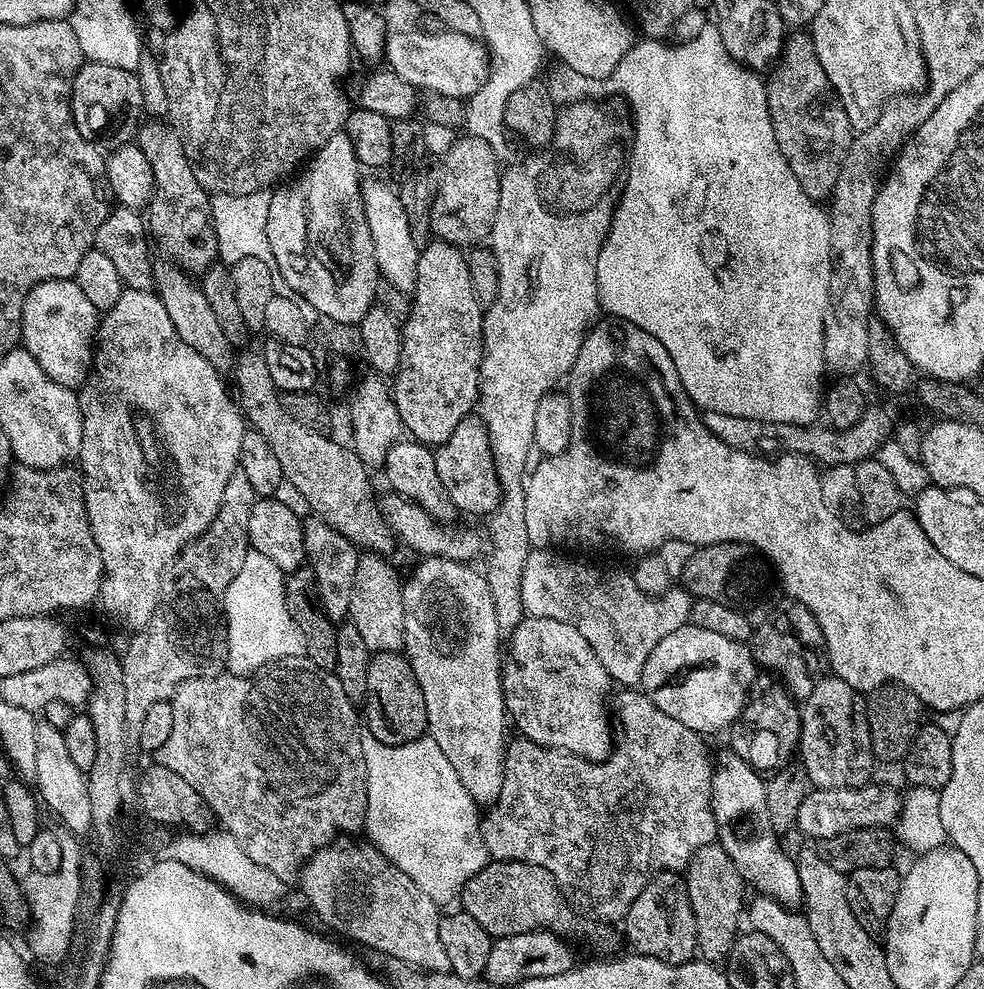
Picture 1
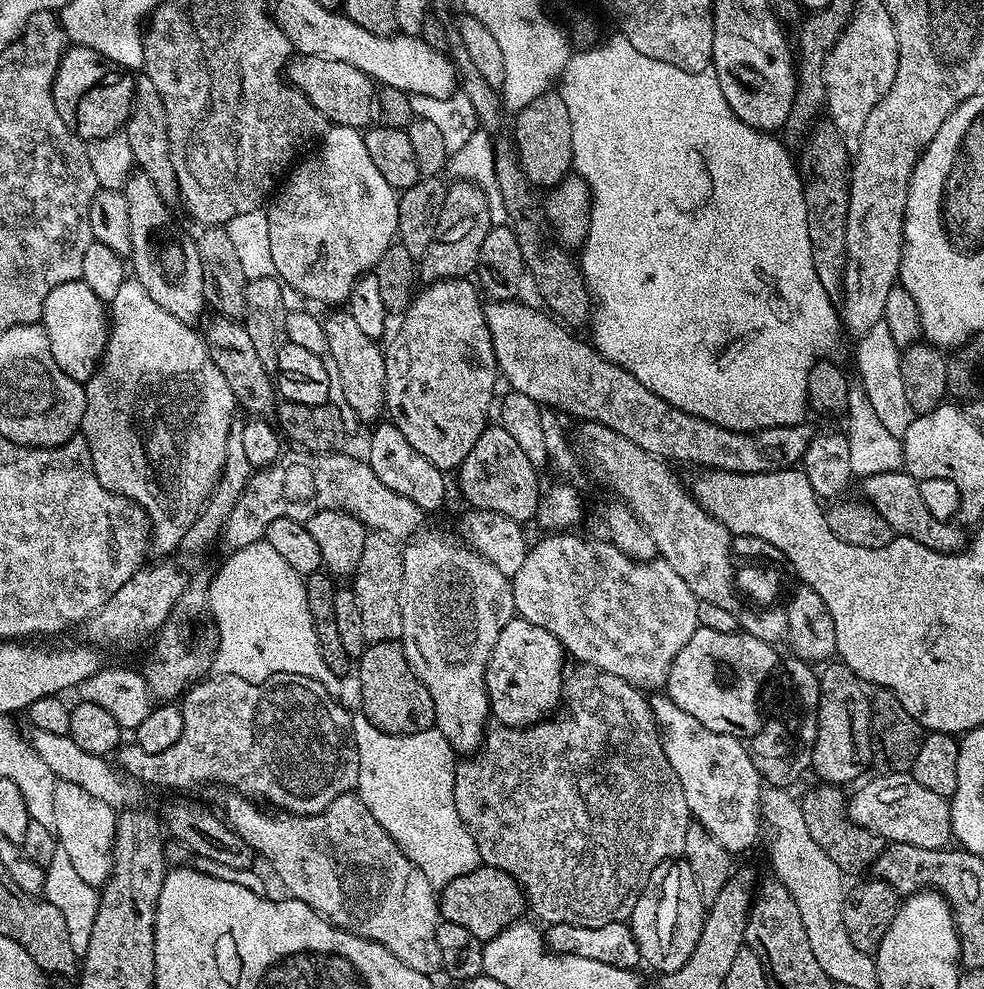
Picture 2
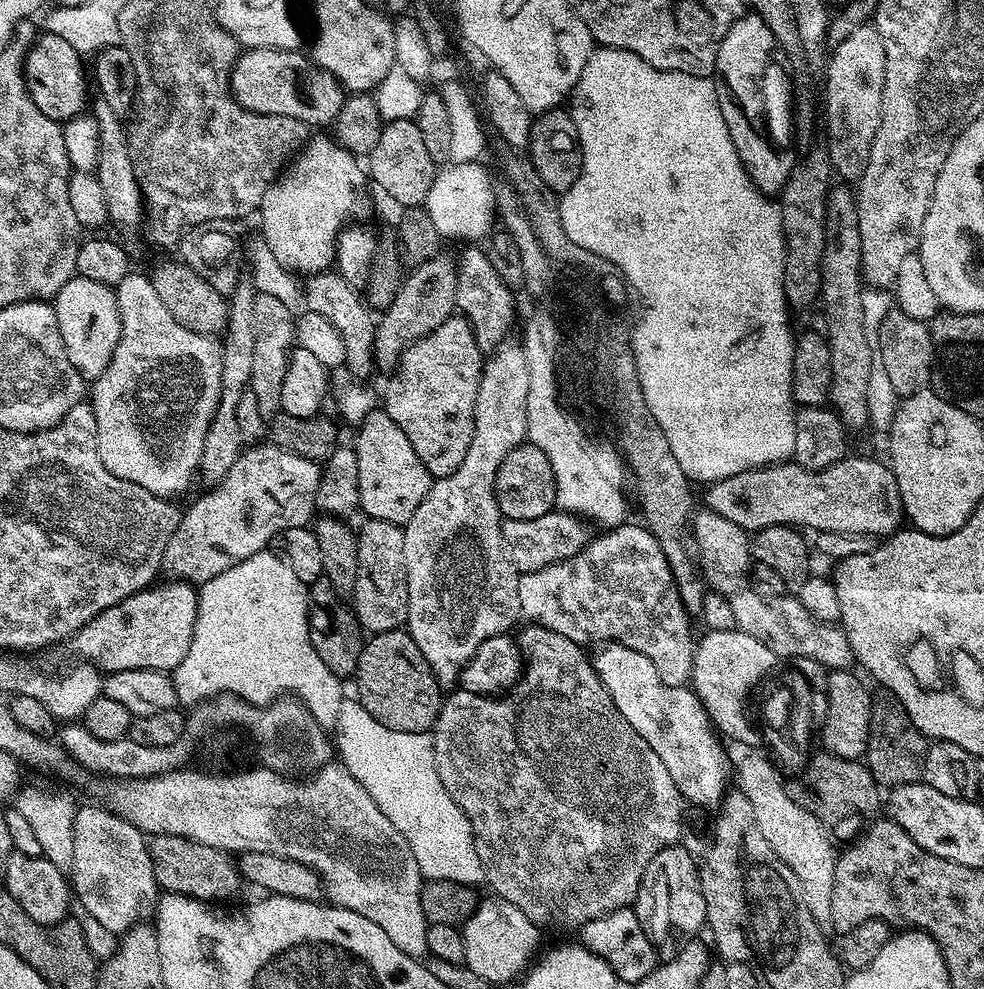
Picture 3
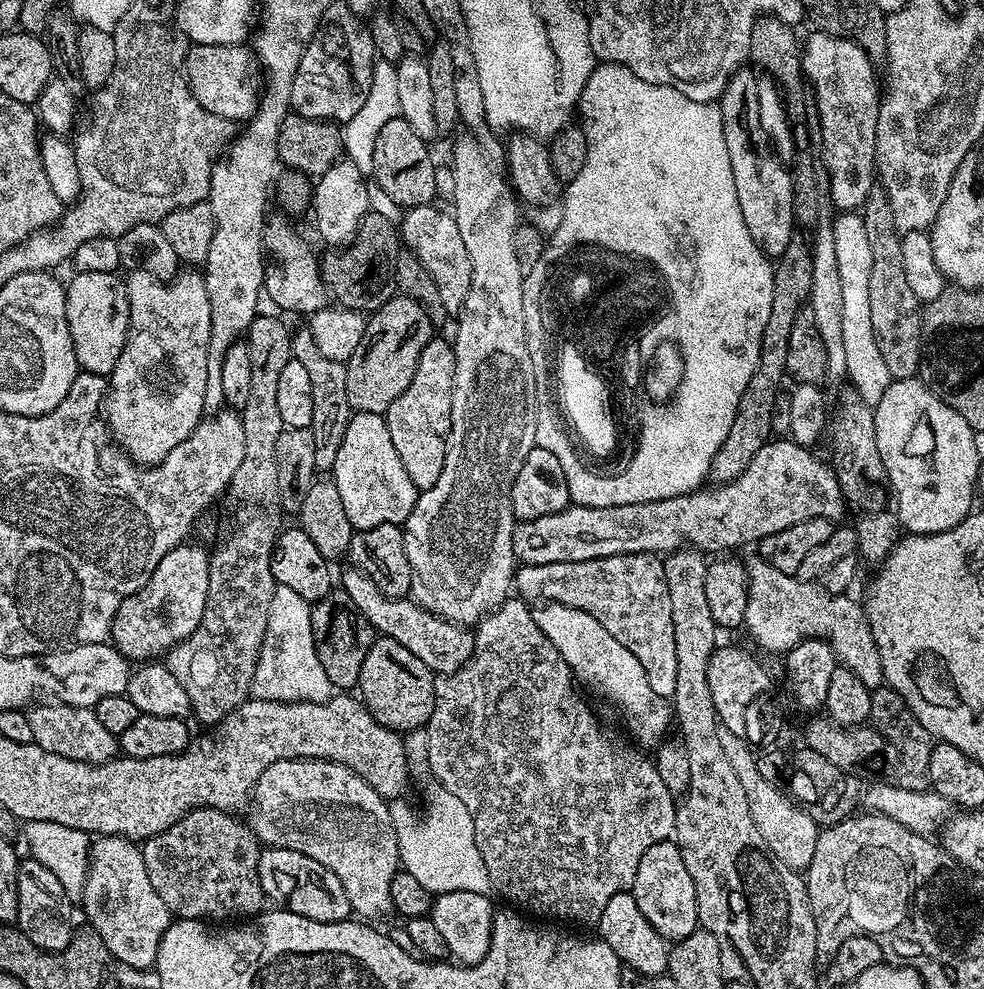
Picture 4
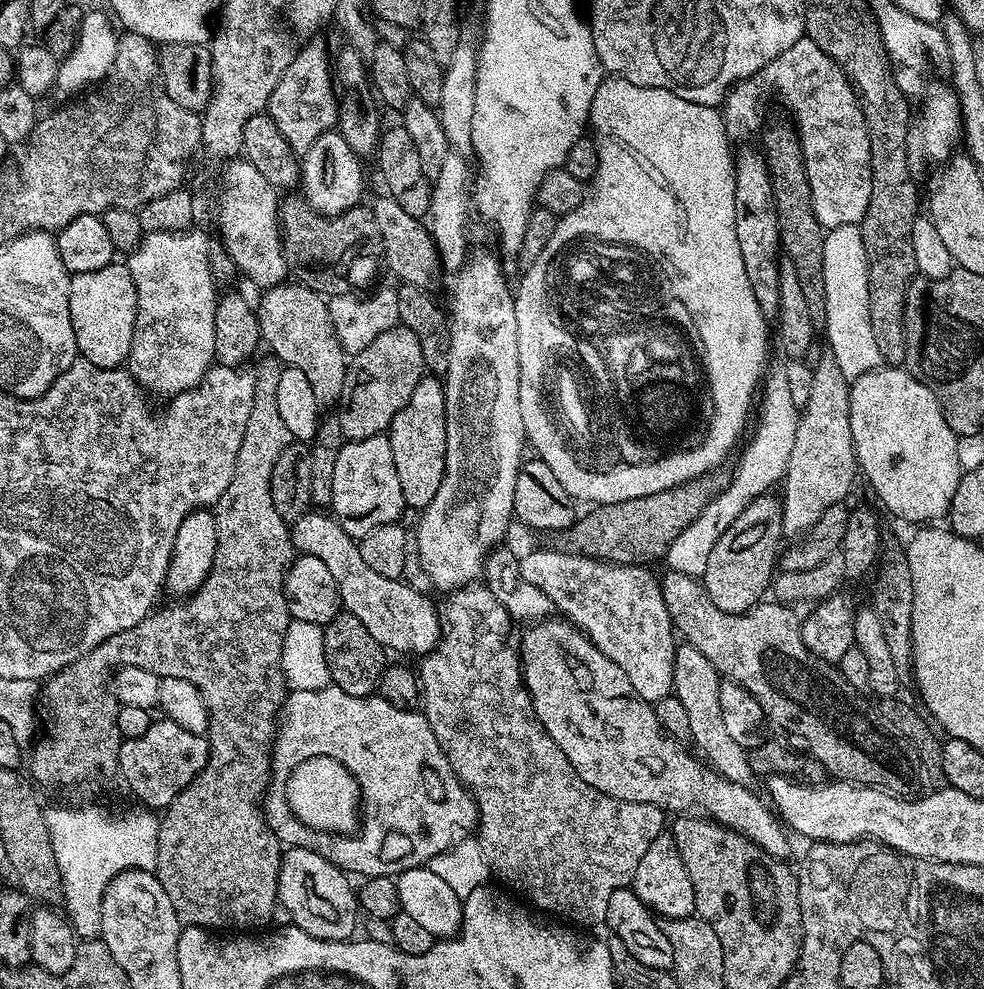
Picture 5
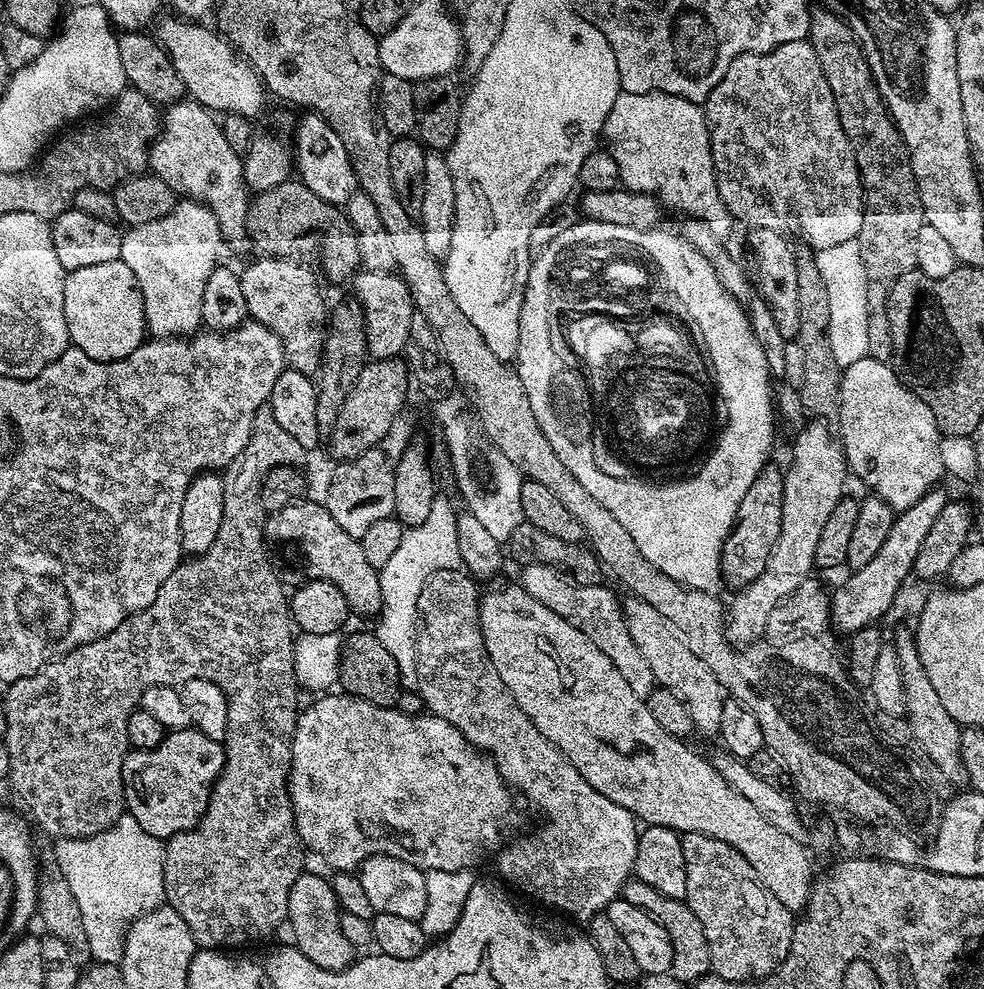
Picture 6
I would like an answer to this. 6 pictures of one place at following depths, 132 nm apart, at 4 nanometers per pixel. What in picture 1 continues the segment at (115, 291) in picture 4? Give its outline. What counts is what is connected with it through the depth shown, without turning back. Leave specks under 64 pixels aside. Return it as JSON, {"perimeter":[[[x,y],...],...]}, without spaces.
{"perimeter":[[[75,279],[43,280],[28,289],[20,306],[22,347],[35,358],[50,379],[73,390],[79,390],[88,383],[94,363],[97,327],[97,310],[90,306],[86,294],[78,290]]]}

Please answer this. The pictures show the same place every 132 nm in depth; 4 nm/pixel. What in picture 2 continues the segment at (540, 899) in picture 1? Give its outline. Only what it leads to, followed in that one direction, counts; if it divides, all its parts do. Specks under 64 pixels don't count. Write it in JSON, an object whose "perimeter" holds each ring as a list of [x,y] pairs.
{"perimeter":[[[489,864],[470,870],[470,874],[462,874],[462,878],[454,878],[454,882],[439,889],[438,903],[443,922],[454,922],[454,926],[470,930],[470,934],[481,942],[493,940],[497,932],[509,928],[526,912],[524,889],[519,882],[506,874],[506,870],[498,870]]]}

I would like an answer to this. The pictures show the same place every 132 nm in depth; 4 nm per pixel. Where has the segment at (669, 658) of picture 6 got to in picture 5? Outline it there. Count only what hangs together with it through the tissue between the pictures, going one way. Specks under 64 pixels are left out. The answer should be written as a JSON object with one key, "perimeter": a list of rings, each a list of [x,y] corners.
{"perimeter":[[[684,642],[677,647],[672,692],[686,710],[692,735],[691,743],[696,744],[697,748],[695,751],[703,757],[712,771],[717,772],[724,779],[748,786],[753,783],[754,777],[750,770],[747,751],[742,746],[738,746],[738,742],[734,742],[732,735],[726,731],[722,719],[722,706],[718,702],[721,683],[722,677],[715,666],[708,662],[694,646]]]}

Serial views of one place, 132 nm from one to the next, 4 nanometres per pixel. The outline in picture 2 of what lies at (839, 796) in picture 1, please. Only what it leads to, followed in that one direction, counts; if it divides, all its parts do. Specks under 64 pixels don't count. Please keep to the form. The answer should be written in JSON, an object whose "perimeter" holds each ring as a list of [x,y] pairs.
{"perimeter":[[[884,772],[879,775],[873,780],[865,779],[859,785],[861,788],[849,798],[846,807],[849,820],[893,844],[943,848],[949,843],[947,840],[953,839],[951,806],[945,797],[934,794],[934,790],[926,790],[926,786],[921,786],[907,772]]]}

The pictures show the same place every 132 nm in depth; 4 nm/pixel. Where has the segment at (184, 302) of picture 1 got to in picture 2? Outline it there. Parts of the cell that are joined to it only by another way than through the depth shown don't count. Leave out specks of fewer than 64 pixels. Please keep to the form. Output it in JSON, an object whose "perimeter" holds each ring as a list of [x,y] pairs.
{"perimeter":[[[141,170],[133,171],[124,183],[123,194],[126,200],[128,217],[130,218],[130,272],[140,283],[142,290],[150,294],[151,300],[158,302],[166,314],[174,314],[178,322],[193,326],[201,323],[200,315],[206,312],[204,295],[202,294],[202,266],[198,263],[196,241],[190,235],[183,236],[167,201],[164,201],[155,190],[154,182]]]}

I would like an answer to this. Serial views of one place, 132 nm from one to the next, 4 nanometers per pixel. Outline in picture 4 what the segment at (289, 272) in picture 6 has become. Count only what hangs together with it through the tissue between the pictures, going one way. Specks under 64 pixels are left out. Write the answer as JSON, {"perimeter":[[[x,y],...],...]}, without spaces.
{"perimeter":[[[307,328],[300,329],[292,338],[293,359],[302,363],[309,373],[310,384],[313,387],[313,417],[310,430],[314,434],[314,460],[318,472],[329,473],[338,456],[338,448],[345,438],[346,428],[349,425],[351,408],[347,397],[346,387],[347,365],[338,361],[323,357],[318,346],[314,343],[313,335]]]}

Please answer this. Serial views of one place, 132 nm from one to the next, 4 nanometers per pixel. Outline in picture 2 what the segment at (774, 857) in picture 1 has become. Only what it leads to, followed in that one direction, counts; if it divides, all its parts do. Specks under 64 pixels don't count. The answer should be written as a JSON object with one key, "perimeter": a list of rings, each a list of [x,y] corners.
{"perimeter":[[[666,694],[653,695],[650,703],[662,733],[664,753],[686,794],[691,819],[705,827],[731,854],[754,847],[762,833],[762,781],[745,741],[739,736],[706,730],[698,718],[686,714]]]}

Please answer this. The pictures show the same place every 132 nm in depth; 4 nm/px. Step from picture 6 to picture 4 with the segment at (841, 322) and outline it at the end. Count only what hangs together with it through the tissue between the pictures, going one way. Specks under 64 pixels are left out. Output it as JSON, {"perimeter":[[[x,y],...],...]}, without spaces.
{"perimeter":[[[859,211],[840,212],[835,217],[834,254],[838,258],[838,279],[842,282],[842,342],[846,342],[847,379],[862,398],[862,402],[875,405],[886,394],[893,378],[878,354],[878,342],[870,326],[870,266],[874,257],[866,235],[863,215]]]}

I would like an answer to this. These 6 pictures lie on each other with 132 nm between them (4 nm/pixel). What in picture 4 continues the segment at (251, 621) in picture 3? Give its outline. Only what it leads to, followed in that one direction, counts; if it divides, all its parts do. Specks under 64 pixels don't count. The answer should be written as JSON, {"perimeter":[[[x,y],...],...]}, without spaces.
{"perimeter":[[[277,587],[268,607],[268,625],[254,670],[251,695],[257,700],[277,700],[283,704],[323,704],[334,695],[330,678],[326,678],[326,670],[322,670],[322,662],[318,662],[314,650],[309,601],[298,598],[289,588]]]}

